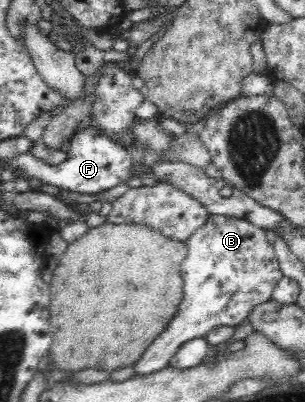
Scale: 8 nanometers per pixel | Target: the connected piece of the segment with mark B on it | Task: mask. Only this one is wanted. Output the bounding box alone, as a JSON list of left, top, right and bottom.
[135,215,283,375]

